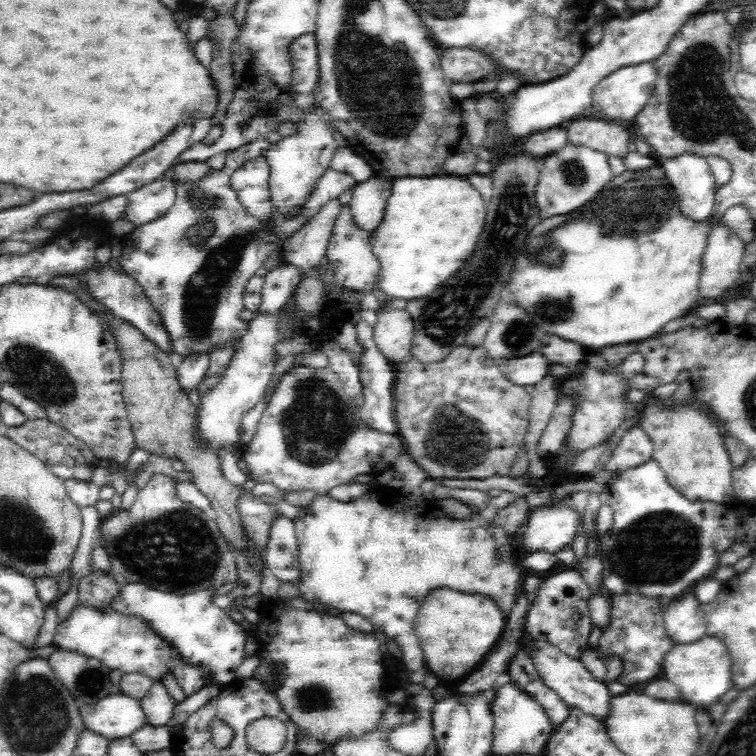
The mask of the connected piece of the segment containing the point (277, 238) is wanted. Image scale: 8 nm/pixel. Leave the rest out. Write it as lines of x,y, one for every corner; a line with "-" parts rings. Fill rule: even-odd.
260,138
230,151
222,168
210,168
210,172
193,184
174,180
172,208
164,216
135,227
131,233
117,240
121,243
122,255
114,267
142,285
146,298
150,298
150,303
162,315
173,352
184,357
196,353
209,354
218,343
238,339
234,344
235,353
248,328
248,322
242,321
239,315
246,309
242,295
248,279
262,268
271,253
280,253
281,243
297,233
324,203
338,199
342,192
357,185
351,175
326,170
314,184
314,192
302,206
302,212
285,218
274,210
272,224
264,224
243,208
229,180
231,174
245,162
258,156
264,157
270,145
266,139
-
194,188
215,203
209,207
196,207
188,197
-
205,219
212,221
212,234
200,244
187,240
185,232

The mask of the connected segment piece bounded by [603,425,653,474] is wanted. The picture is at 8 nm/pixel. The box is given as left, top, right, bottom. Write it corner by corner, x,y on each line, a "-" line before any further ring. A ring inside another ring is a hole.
638,426
630,427
606,462
603,470
614,474
644,465
653,458
653,444
650,437

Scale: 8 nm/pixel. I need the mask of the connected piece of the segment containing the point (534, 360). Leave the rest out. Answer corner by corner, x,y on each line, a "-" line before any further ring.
536,350
522,358
512,358
511,360
499,359
495,361
506,379
516,383
518,386
532,386
538,384
546,372
548,372
549,362
543,354

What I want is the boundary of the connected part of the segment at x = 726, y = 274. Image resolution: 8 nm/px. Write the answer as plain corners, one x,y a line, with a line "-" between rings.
716,223
707,234
701,254
697,295
700,300
718,298
740,278
746,244
723,223

